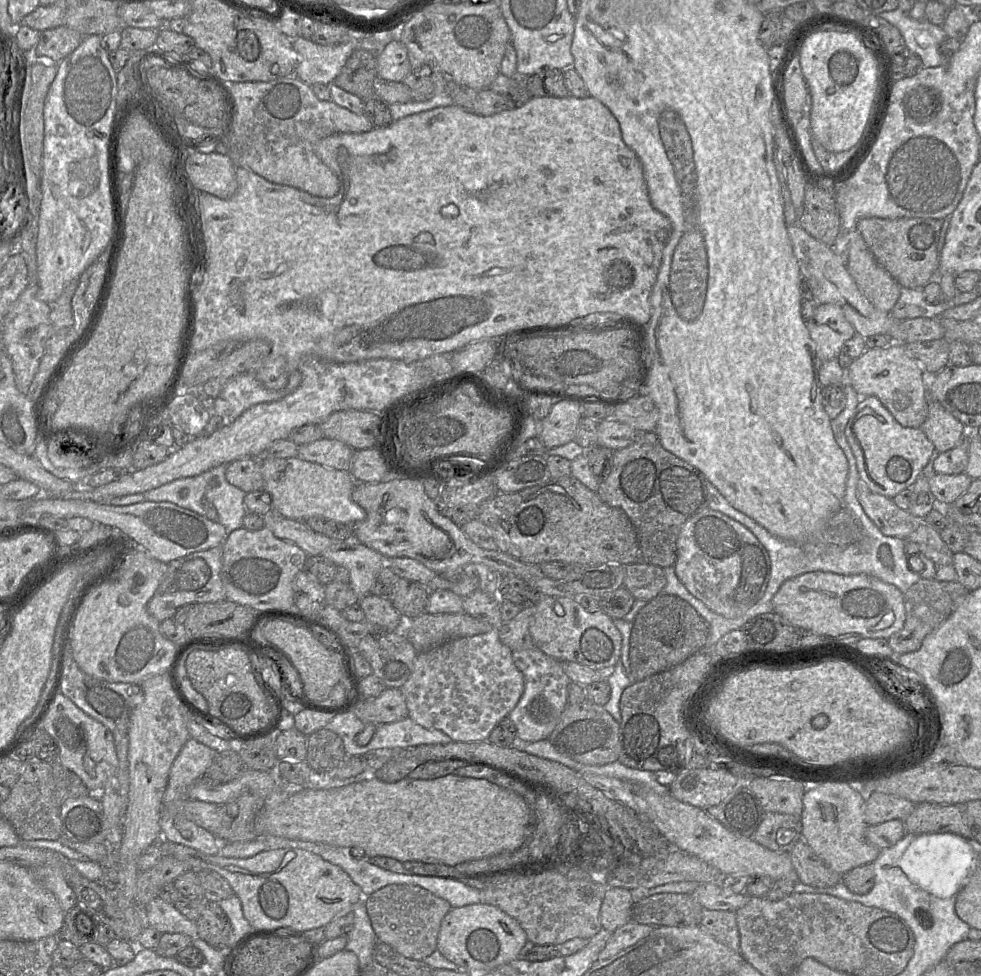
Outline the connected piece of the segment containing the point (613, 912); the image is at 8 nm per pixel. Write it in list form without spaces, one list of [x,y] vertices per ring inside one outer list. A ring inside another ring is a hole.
[[[619,887],[607,888],[600,909],[603,930],[613,933],[630,921],[633,904],[630,890]]]

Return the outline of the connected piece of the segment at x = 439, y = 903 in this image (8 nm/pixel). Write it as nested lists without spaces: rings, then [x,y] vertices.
[[[406,884],[386,885],[364,896],[364,902],[377,939],[414,960],[423,960],[437,949],[441,922],[452,909],[449,902],[428,890]]]

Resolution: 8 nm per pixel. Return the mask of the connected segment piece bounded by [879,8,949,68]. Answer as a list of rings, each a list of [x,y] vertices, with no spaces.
[[[900,8],[879,15],[899,29],[905,46],[920,57],[925,68],[940,66],[949,59],[944,58],[939,50],[941,42],[947,37],[942,26],[928,20],[915,20]]]

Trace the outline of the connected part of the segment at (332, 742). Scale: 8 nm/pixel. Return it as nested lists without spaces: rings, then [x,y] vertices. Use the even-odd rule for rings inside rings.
[[[322,728],[307,737],[306,762],[317,773],[329,772],[341,765],[346,755],[342,739]]]

